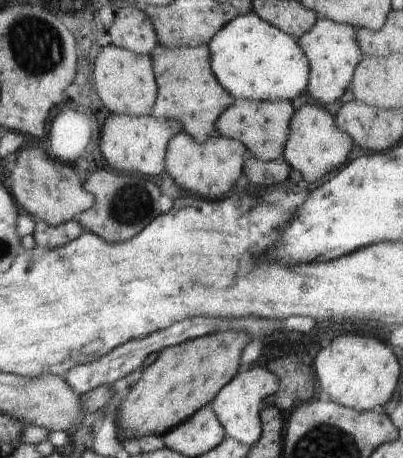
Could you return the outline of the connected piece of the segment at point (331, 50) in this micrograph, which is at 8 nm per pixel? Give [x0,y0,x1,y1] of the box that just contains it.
[298,17,363,105]

